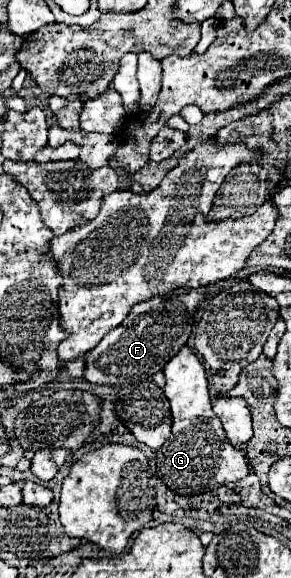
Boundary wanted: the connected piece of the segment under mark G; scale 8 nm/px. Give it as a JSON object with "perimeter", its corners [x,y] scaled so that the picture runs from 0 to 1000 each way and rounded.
{"perimeter":[[[629,600],[567,631],[560,642],[574,656],[560,680],[588,697],[595,739],[588,739],[588,756],[553,770],[546,780],[533,780],[540,825],[560,836],[581,832],[581,843],[588,836],[595,843],[601,839],[636,846],[670,843],[663,853],[622,853],[622,856],[684,856],[704,849],[732,849],[753,839],[780,839],[794,832],[821,832],[849,825],[856,822],[849,791],[780,763],[759,728],[725,711],[711,645],[698,628],[677,621],[677,614],[649,600]]]}

